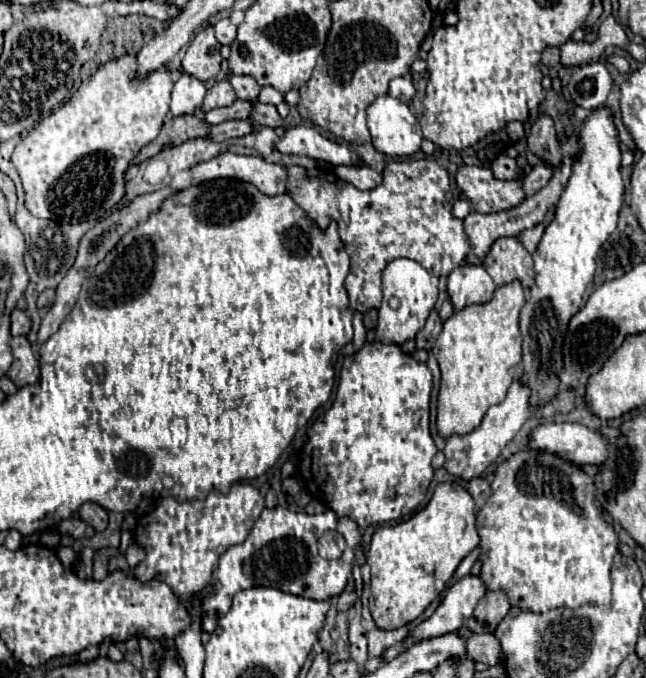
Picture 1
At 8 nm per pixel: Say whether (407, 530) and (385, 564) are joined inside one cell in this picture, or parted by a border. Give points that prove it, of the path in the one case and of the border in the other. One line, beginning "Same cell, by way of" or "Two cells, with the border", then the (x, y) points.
Same cell, by way of (401, 545), (393, 549)

